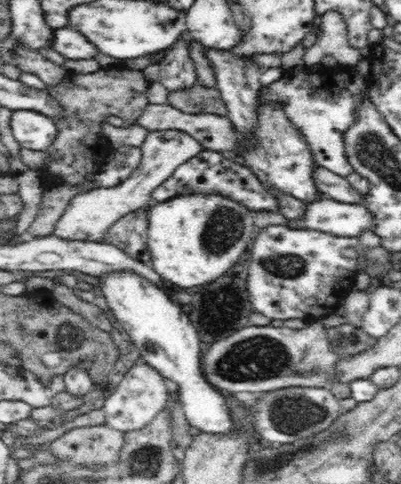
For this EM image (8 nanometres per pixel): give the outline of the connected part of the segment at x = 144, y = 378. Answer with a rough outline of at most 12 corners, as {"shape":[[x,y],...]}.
{"shape":[[140,360],[102,407],[105,423],[135,432],[165,409],[173,387]]}

